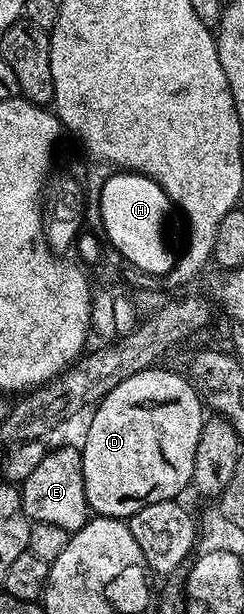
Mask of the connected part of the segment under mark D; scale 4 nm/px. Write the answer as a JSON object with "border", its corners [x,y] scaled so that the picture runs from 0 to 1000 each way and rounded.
{"border":[[[615,599],[553,612],[520,612],[504,625],[471,625],[406,658],[389,684],[357,704],[348,725],[328,728],[340,762],[340,795],[357,801],[365,829],[418,844],[525,847],[602,821],[705,818],[779,796],[799,762],[799,730],[844,676],[824,674],[832,656],[807,634],[754,607]]]}

